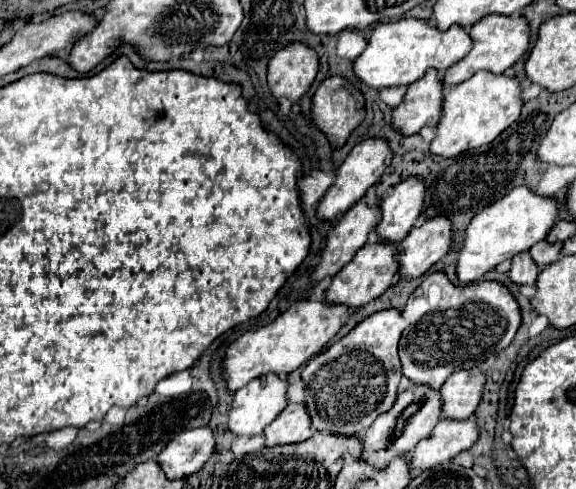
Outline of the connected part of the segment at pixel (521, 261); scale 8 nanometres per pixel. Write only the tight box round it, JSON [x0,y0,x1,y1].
[509,253,539,285]

